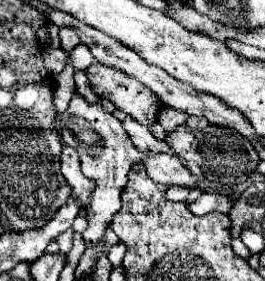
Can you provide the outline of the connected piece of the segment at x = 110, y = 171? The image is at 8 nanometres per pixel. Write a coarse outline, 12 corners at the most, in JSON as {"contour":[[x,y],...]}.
{"contour":[[74,93],[60,117],[64,145],[96,183],[84,207],[86,247],[120,209],[132,163],[122,123]]}

